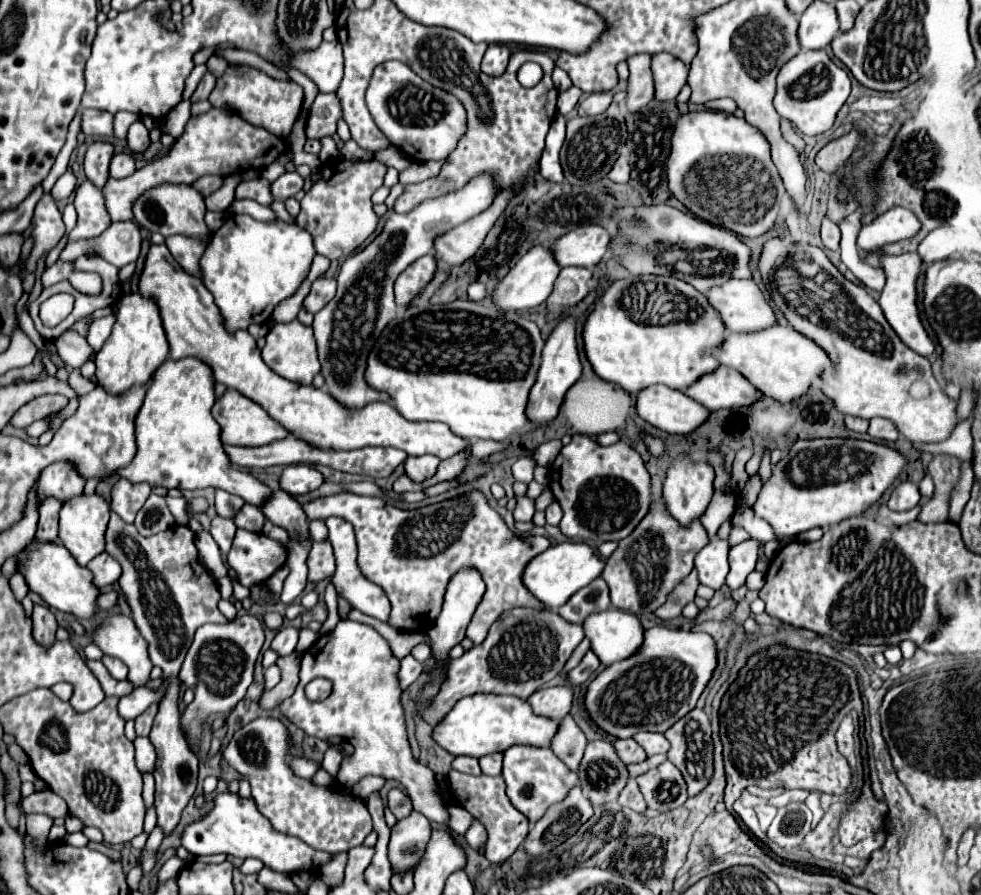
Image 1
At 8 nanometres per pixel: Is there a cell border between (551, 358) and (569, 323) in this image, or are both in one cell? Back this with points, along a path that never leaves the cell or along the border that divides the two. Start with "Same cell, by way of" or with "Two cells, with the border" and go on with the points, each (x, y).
Same cell, by way of (551, 356)

